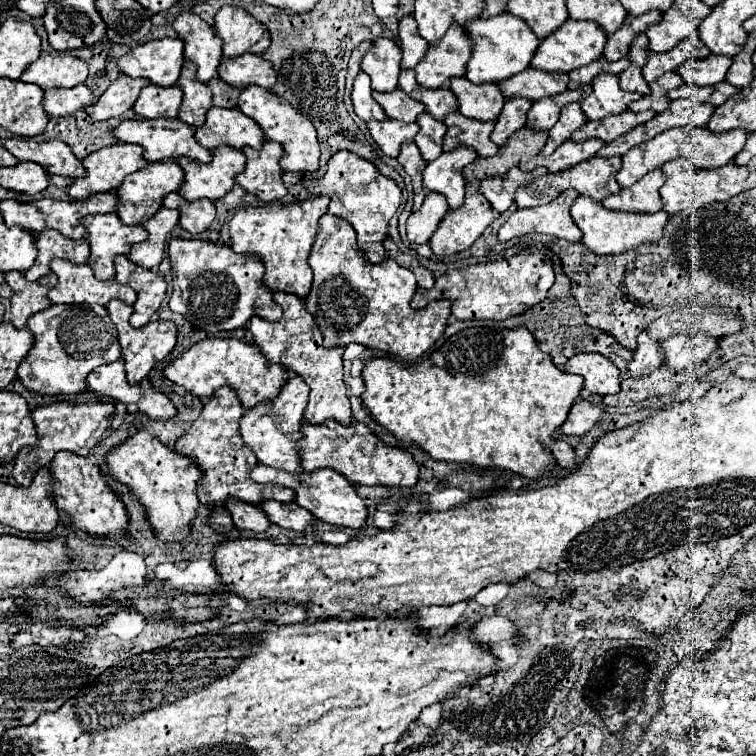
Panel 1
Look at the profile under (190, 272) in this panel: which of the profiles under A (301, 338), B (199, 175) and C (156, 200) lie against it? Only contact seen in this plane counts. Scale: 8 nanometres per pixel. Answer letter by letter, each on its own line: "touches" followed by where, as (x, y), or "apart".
A: touches (264, 318)
B: apart
C: apart

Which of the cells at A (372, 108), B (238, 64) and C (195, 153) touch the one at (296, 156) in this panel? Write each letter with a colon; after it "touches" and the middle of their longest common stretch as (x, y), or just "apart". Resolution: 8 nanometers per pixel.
A: apart
B: touches (258, 86)
C: apart

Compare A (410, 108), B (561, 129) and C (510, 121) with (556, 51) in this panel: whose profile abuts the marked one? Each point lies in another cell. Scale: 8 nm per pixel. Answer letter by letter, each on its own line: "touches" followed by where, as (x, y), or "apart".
A: apart
B: apart
C: apart

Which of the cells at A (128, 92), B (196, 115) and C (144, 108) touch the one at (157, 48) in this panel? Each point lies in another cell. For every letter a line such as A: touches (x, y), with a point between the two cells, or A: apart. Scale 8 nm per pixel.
A: touches (136, 77)
B: touches (180, 72)
C: touches (163, 86)

